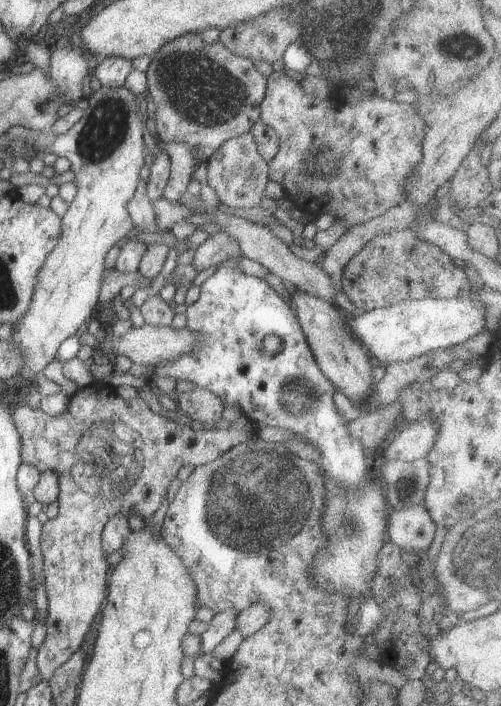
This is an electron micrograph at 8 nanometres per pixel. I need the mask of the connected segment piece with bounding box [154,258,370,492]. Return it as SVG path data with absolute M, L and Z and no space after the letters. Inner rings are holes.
M227 258L201 284L200 297L184 312L188 330L196 332L196 338L192 338L196 346L178 360L160 362L154 379L172 376L190 382L194 388L209 390L225 407L238 408L251 420L253 430L269 426L301 436L320 450L323 474L330 476L338 488L344 492L348 488L360 490L368 482L370 463L361 442L348 430L350 422L336 408L334 384L320 370L290 305L264 279L244 274L240 260ZM270 334L281 338L283 350L275 356L264 356L260 344Z

